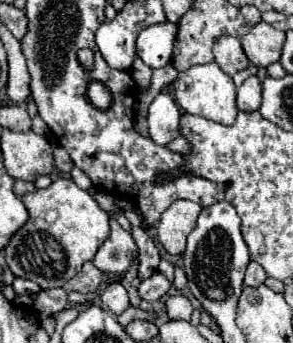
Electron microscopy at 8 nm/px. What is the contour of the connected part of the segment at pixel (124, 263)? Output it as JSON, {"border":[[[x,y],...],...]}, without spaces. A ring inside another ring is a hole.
{"border":[[[113,217],[109,219],[111,235],[107,241],[99,247],[97,255],[93,257],[93,263],[103,273],[115,273],[123,275],[129,271],[131,263],[137,259],[137,245],[129,231],[125,231]]]}

